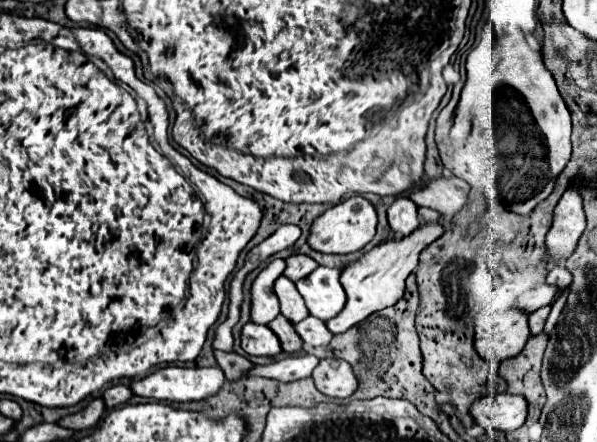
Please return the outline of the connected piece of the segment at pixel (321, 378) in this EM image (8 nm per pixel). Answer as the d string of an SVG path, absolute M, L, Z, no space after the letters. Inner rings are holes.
M321 359L311 377L315 387L327 397L345 399L357 389L357 377L343 359Z

